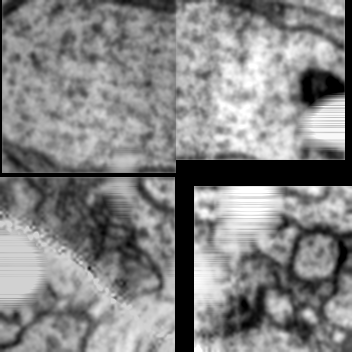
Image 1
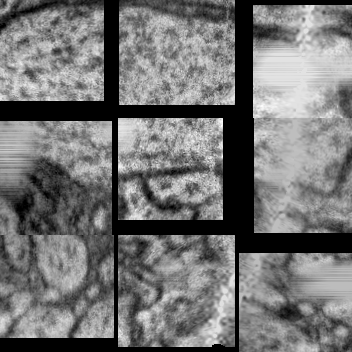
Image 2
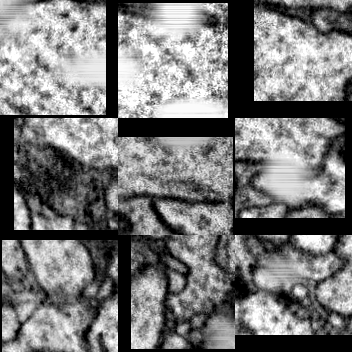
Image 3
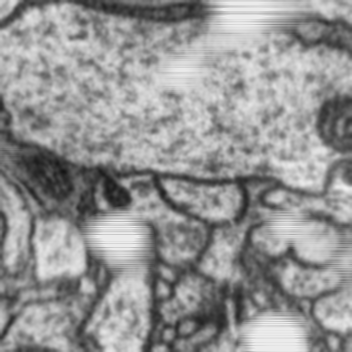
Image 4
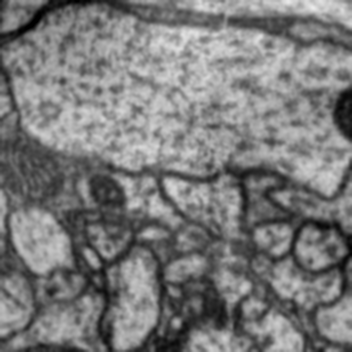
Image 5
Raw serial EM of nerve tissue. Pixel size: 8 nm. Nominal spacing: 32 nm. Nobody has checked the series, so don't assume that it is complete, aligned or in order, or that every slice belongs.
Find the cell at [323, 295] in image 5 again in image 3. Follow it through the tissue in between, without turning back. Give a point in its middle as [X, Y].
[317, 268]

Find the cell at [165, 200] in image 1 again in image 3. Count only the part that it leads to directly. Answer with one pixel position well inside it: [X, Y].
[205, 221]

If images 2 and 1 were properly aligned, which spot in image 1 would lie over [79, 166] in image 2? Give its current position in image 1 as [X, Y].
[66, 148]

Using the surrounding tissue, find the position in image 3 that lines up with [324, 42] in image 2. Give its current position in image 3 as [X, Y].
[332, 43]

